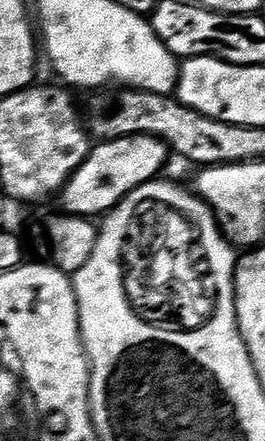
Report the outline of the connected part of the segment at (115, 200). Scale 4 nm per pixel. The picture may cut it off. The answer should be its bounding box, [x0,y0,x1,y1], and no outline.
[63,135,170,217]

